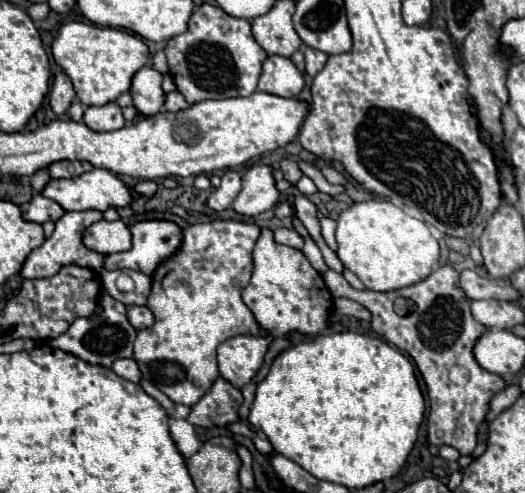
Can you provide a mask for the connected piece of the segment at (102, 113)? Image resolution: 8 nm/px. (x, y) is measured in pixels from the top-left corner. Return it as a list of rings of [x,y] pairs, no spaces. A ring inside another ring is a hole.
[[[107,103],[99,107],[87,107],[83,121],[93,131],[115,131],[125,125],[123,111],[117,103]]]

